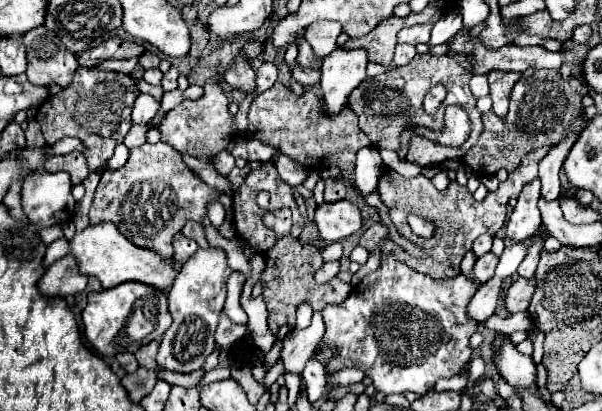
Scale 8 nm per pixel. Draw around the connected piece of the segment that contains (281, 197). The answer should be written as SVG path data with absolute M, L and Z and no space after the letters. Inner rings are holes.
M254 161L254 163L248 163L248 165L242 167L242 169L234 167L234 169L230 171L228 179L230 179L232 187L234 187L234 199L232 199L232 201L234 201L234 205L232 205L234 215L232 215L232 223L234 223L234 227L240 227L238 237L240 237L242 241L246 241L256 253L264 253L266 249L270 249L270 245L274 245L274 231L268 229L268 227L264 225L264 221L262 221L262 217L266 215L266 211L262 211L262 209L256 205L256 193L258 193L260 189L266 189L266 191L270 193L270 211L276 211L276 209L282 209L282 207L288 207L288 209L292 211L292 219L294 219L292 235L294 235L294 237L300 235L300 231L302 231L302 227L304 227L304 219L302 219L302 215L300 215L300 211L298 211L298 205L296 205L296 201L294 201L292 187L286 185L286 183L278 177L278 173L274 171L274 165L270 165L270 161L266 161L266 163Z

